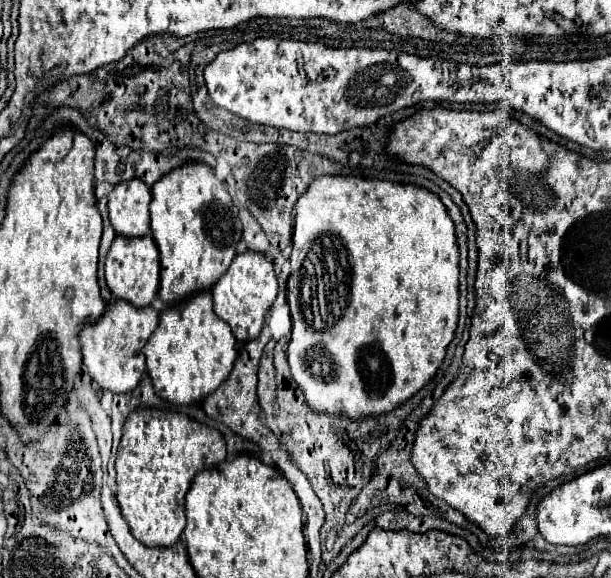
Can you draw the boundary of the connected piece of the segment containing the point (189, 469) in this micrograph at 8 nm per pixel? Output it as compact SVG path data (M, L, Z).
M136 409L124 423L124 435L116 455L116 499L120 513L130 525L132 535L148 547L172 547L180 541L184 531L184 497L198 471L222 463L226 457L226 443L220 431L210 429L182 413L168 413L160 409Z

